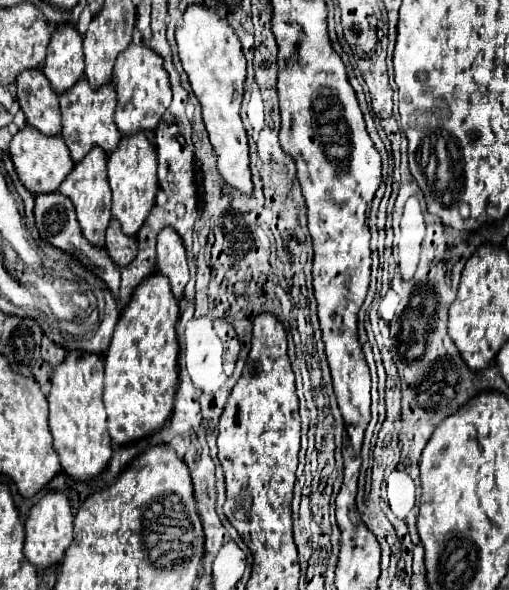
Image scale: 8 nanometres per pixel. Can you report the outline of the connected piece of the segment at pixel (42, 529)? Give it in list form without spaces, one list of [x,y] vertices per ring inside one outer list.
[[[49,492],[45,494],[29,512],[25,520],[25,544],[23,554],[25,558],[37,568],[45,570],[49,566],[55,566],[63,560],[69,544],[73,540],[73,512],[69,500],[61,492]]]

